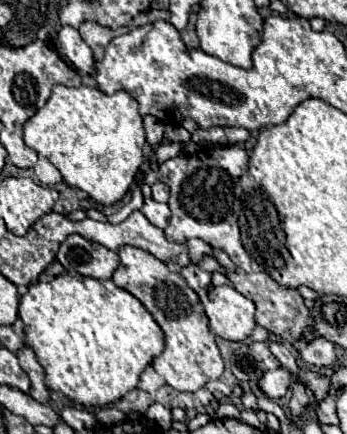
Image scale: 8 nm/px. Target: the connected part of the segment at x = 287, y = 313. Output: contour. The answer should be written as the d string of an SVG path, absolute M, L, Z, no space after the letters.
M205 254L205 256L197 262L197 266L199 266L201 270L209 272L209 274L213 274L213 272L223 272L223 274L231 280L231 284L235 286L235 290L239 290L245 298L249 298L249 300L255 304L255 308L257 308L257 312L255 312L255 322L257 322L259 326L263 326L267 332L275 334L281 342L285 342L285 344L295 344L297 340L303 338L305 332L311 332L311 330L313 330L315 322L313 322L313 316L311 316L309 308L305 306L305 298L303 298L297 290L289 290L289 288L279 286L275 280L271 280L269 274L265 274L265 272L249 272L249 274L247 274L247 272L241 272L241 270L229 270L229 268L225 268L225 266L221 266L221 264L219 264L213 256L209 256L209 254Z

